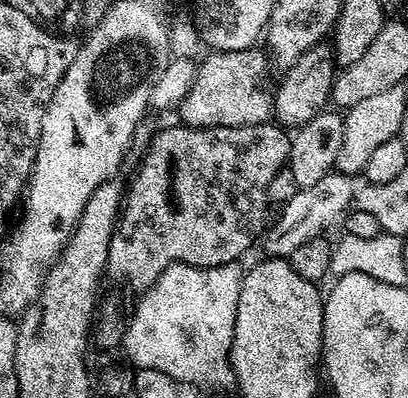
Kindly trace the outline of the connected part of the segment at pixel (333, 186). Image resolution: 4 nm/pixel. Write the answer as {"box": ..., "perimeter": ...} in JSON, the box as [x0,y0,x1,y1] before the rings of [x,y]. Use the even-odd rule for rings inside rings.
{"box":[262,173,357,257],"perimeter":[[[332,173],[321,177],[317,185],[301,187],[293,201],[282,204],[283,216],[266,228],[265,238],[262,240],[266,254],[271,257],[289,257],[297,245],[305,245],[305,241],[320,238],[324,234],[326,227],[331,227],[340,222],[346,216],[352,206],[357,190],[352,176],[342,173]]]}

